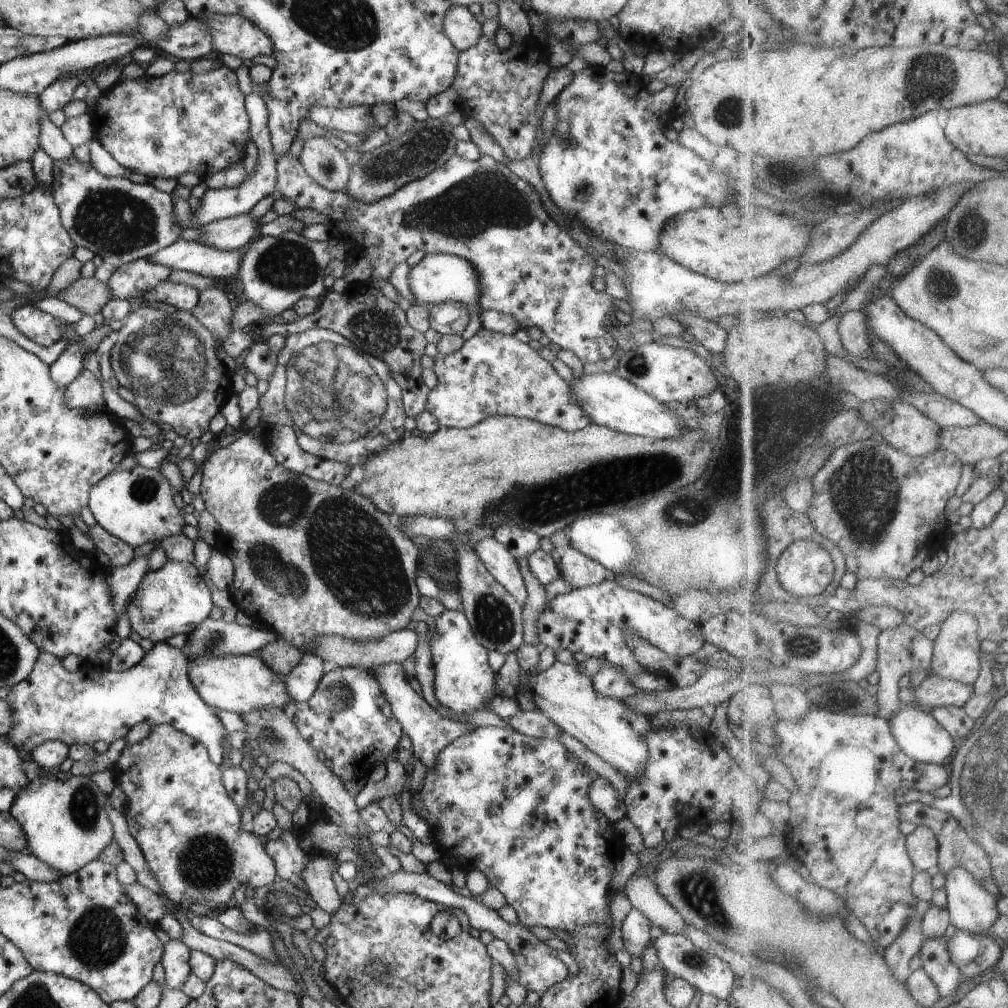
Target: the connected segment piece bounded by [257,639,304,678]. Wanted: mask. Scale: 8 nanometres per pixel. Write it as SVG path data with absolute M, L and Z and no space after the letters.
M278 639L276 642L266 644L257 655L268 666L272 668L276 676L285 677L300 662L304 652L300 648L296 648L284 639Z

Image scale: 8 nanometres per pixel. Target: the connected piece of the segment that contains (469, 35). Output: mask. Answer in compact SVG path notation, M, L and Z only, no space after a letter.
M454 5L444 16L444 34L458 52L464 52L480 42L482 25L468 7Z

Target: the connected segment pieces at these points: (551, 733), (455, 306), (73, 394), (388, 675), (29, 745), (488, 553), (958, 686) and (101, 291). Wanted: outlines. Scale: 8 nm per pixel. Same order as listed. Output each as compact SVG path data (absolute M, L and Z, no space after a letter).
M536 709L520 711L510 718L503 719L509 727L530 737L559 740L562 735L562 730Z
M454 301L427 306L430 328L440 334L462 334L470 322L470 312L465 304Z
M82 372L67 386L64 402L70 408L92 408L92 406L105 406L104 388L100 380L90 372Z
M402 663L382 664L382 666L374 666L371 670L376 674L376 680L380 680L380 688L384 690L384 694L386 694L388 702L392 706L392 712L402 726L404 735L410 738L413 754L427 768L434 768L436 766L436 756L454 740L471 730L462 720L454 721L436 712L426 702L422 694L418 694L410 686L410 683L406 680L406 674L402 670Z
M166 641L156 642L136 666L124 672L116 672L110 668L104 668L103 665L79 667L78 670L69 672L62 666L62 659L56 658L53 654L41 652L28 678L9 688L9 694L5 700L8 700L12 708L14 726L6 734L6 738L15 749L22 748L31 753L32 748L48 740L58 740L69 747L72 745L90 746L95 742L105 742L110 745L126 737L134 724L146 722L151 727L169 724L186 736L204 743L209 750L210 758L219 764L222 761L222 740L226 736L226 730L224 730L223 722L214 712L211 712L210 707L200 698L188 678L188 663L182 651Z
M492 536L480 540L474 548L496 582L524 606L528 600L528 591L518 563L510 550Z
M931 673L914 694L926 710L932 711L940 706L965 707L976 695L976 684L964 684L960 680L946 679Z
M81 276L72 286L60 292L60 300L78 308L83 315L94 317L112 297L108 283L96 277Z

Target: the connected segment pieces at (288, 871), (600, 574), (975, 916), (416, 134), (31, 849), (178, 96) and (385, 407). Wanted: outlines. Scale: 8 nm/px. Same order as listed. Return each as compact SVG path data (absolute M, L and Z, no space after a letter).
M282 831L277 841L267 840L264 848L268 856L272 857L277 874L282 880L288 880L294 886L305 887L300 874L304 872L312 855L300 849L293 831Z
M568 545L560 555L560 578L568 582L573 589L597 585L607 580L608 569L605 566L580 554L572 546Z
M966 867L954 868L946 878L944 887L953 924L958 929L995 936L992 928L1000 920L1000 896L986 890Z
M443 117L415 121L410 130L400 138L394 138L380 147L365 152L364 156L352 167L348 184L344 188L354 200L370 204L386 198L404 184L426 176L432 170L440 168L456 152L458 140L454 137L454 126L449 125Z
M38 775L10 806L10 814L20 822L28 840L26 852L68 875L98 859L98 854L114 842L112 823L105 810L108 795L102 793L91 775L72 775L67 780Z
M224 65L206 74L174 70L161 77L120 79L110 90L102 92L91 119L96 140L112 158L125 170L139 171L150 180L155 177L176 180L188 172L208 177L243 158L244 148L251 140L245 95L237 85L236 71Z
M310 328L290 334L285 339L268 389L260 396L258 408L261 424L288 426L294 430L298 446L305 452L322 459L331 458L350 467L356 464L362 466L370 456L380 454L404 436L407 416L402 388L392 378L386 362L376 356L364 355L353 347L348 338L326 328Z

